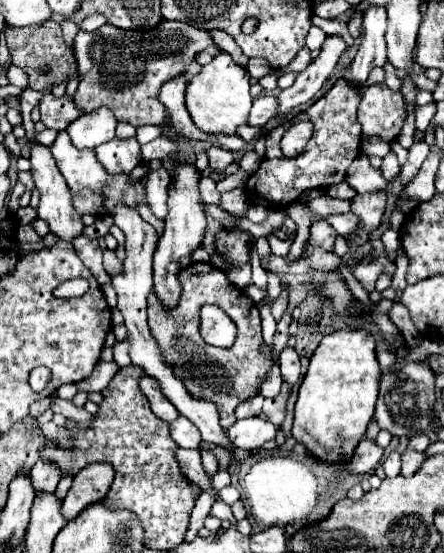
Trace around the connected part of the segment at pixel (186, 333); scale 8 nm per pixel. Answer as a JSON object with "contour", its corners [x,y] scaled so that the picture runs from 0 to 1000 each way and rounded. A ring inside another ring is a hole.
{"contour":[[[417,483],[408,486],[408,548],[390,555],[390,562],[363,562],[363,548],[345,526],[336,530],[336,591],[372,649],[394,664],[394,675],[412,685],[426,711],[444,722],[471,722],[493,732],[498,772],[516,776],[529,758],[529,736],[565,718],[574,718],[588,703],[597,675],[610,667],[610,635],[597,624],[588,627],[588,573],[579,552],[534,519],[525,519],[511,497],[489,483]],[[462,548],[480,548],[502,559],[525,584],[534,588],[534,613],[520,631],[489,631],[466,624],[448,606],[448,562]]]}

